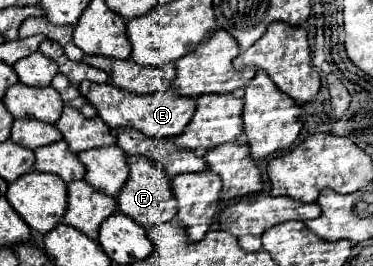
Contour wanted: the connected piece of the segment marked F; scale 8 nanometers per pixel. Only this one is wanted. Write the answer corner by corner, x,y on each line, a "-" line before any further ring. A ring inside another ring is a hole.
141,155
127,157
127,167
129,167
129,179
125,181
125,185
117,195
117,211
131,217
145,229
169,223
175,217
175,205
177,205
171,195
171,179
165,175
165,171
159,171
155,163
143,159

